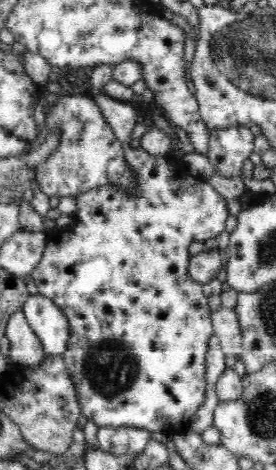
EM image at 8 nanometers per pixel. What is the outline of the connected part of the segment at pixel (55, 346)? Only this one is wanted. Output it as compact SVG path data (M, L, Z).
M30 295L21 308L30 328L41 341L43 351L50 356L62 356L71 343L69 319L48 297Z

